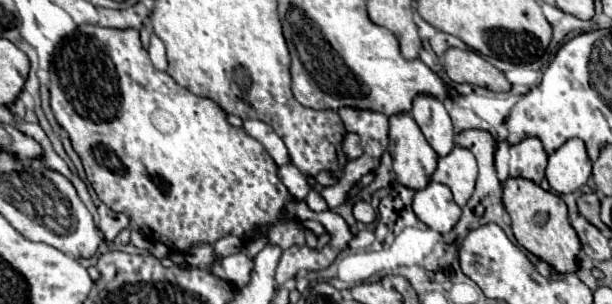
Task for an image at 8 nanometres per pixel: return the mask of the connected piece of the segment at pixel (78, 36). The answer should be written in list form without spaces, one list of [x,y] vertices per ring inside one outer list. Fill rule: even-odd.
[[[80,25],[76,29],[76,33],[70,39],[66,39],[62,45],[58,45],[58,49],[54,51],[52,65],[50,65],[50,105],[52,105],[56,121],[68,133],[68,137],[72,141],[72,147],[78,153],[82,165],[84,165],[86,177],[88,177],[90,185],[94,187],[96,195],[100,197],[100,201],[106,203],[112,211],[124,213],[134,225],[138,225],[138,229],[150,241],[164,243],[170,251],[178,251],[178,253],[186,253],[190,247],[194,247],[198,243],[210,243],[212,245],[214,241],[218,241],[226,235],[236,235],[242,241],[252,241],[256,237],[266,237],[270,245],[278,245],[282,249],[306,243],[304,229],[300,227],[298,217],[292,215],[290,209],[288,209],[288,205],[292,201],[292,195],[288,193],[284,183],[278,179],[278,165],[272,161],[272,157],[268,155],[264,145],[260,141],[248,137],[242,129],[232,127],[226,121],[226,113],[212,99],[204,99],[204,97],[198,97],[198,95],[186,91],[168,73],[158,71],[152,65],[146,49],[142,47],[140,35],[138,35],[136,29],[118,31],[118,29],[104,29],[104,27],[94,27],[94,25]],[[286,217],[288,217],[288,231],[256,231],[256,227],[262,227],[262,225],[284,227]]]

